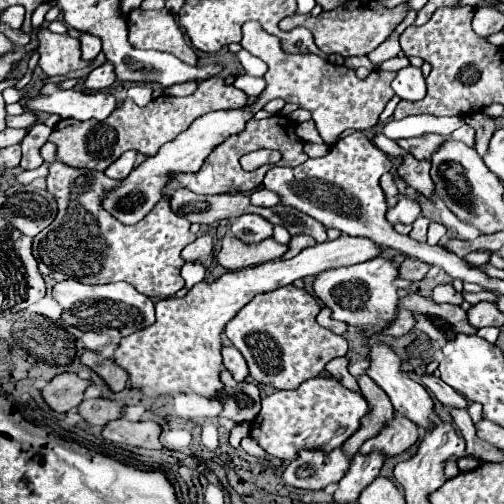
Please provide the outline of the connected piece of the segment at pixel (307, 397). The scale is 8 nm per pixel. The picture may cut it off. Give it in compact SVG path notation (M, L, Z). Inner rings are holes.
M316 376L302 382L296 390L278 390L264 396L260 414L250 422L250 436L268 454L292 462L304 448L320 452L340 448L360 428L360 420L368 414L368 408L360 392L346 388L332 376Z

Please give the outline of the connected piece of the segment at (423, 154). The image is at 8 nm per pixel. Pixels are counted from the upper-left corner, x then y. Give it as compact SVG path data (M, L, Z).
M426 134L420 138L406 138L406 140L398 140L398 146L404 148L406 152L410 152L412 156L416 156L416 160L430 160L432 152L436 152L436 148L440 148L440 144L444 144L444 136L440 134Z

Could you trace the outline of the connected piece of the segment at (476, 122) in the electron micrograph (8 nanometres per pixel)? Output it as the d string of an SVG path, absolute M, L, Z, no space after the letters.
M480 112L472 114L472 116L466 116L464 118L466 124L470 124L474 130L476 130L476 152L478 156L482 158L484 152L488 152L488 140L492 138L492 132L496 130L494 126L494 120L492 118L484 118Z

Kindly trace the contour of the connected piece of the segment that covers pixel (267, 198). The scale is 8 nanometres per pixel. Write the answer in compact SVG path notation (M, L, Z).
M258 188L258 190L250 192L250 202L254 206L276 206L280 202L280 198L278 198L278 194L274 194L266 188Z

